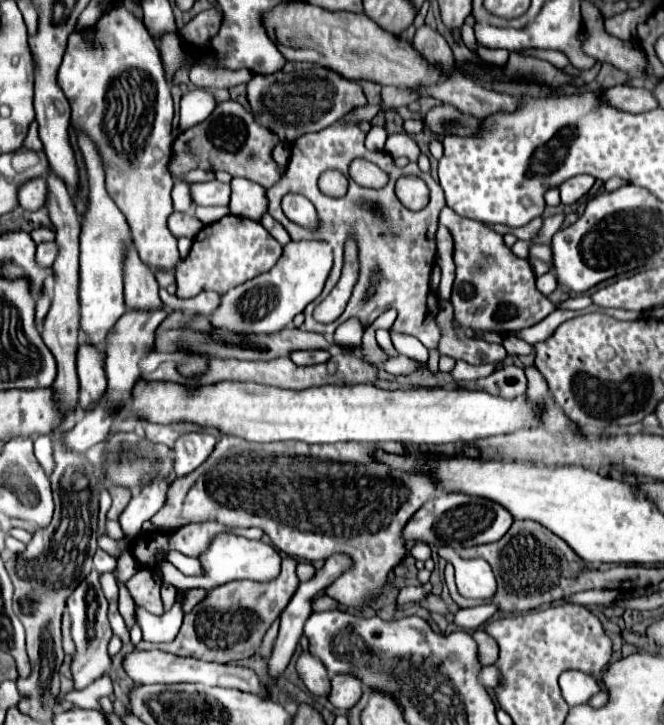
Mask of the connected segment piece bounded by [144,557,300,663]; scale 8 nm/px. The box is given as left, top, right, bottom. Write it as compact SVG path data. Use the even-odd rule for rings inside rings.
M286 557L282 561L282 571L278 575L278 579L270 581L270 583L254 583L254 581L232 581L226 585L220 585L216 589L212 589L208 593L208 599L204 599L198 607L194 607L194 611L184 615L184 623L182 629L178 633L178 637L172 643L160 643L160 645L146 645L144 649L162 649L174 655L182 655L182 657L194 657L194 659L202 659L202 661L212 661L212 663L228 663L234 659L246 659L256 655L264 633L268 631L268 627L272 625L272 621L282 613L282 609L286 609L288 601L292 599L292 595L296 593L300 579L296 575L296 559Z

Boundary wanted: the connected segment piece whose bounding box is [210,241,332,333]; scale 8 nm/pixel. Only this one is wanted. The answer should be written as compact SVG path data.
M290 241L272 271L266 271L236 289L230 289L220 307L210 315L214 327L226 327L228 331L270 333L290 325L294 315L304 311L324 287L324 281L332 269L332 247L324 241Z

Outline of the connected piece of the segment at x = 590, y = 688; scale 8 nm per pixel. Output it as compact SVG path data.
M564 671L560 675L560 689L570 707L584 705L596 691L600 691L600 685L596 679L582 671Z

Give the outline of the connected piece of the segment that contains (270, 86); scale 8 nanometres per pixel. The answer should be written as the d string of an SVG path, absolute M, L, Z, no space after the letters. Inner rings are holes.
M296 69L296 71L276 71L272 75L254 75L248 85L248 105L252 109L254 119L262 123L262 127L270 129L284 143L294 143L296 137L322 131L336 123L344 113L354 107L366 105L366 97L362 85L358 81L344 79L332 69Z

